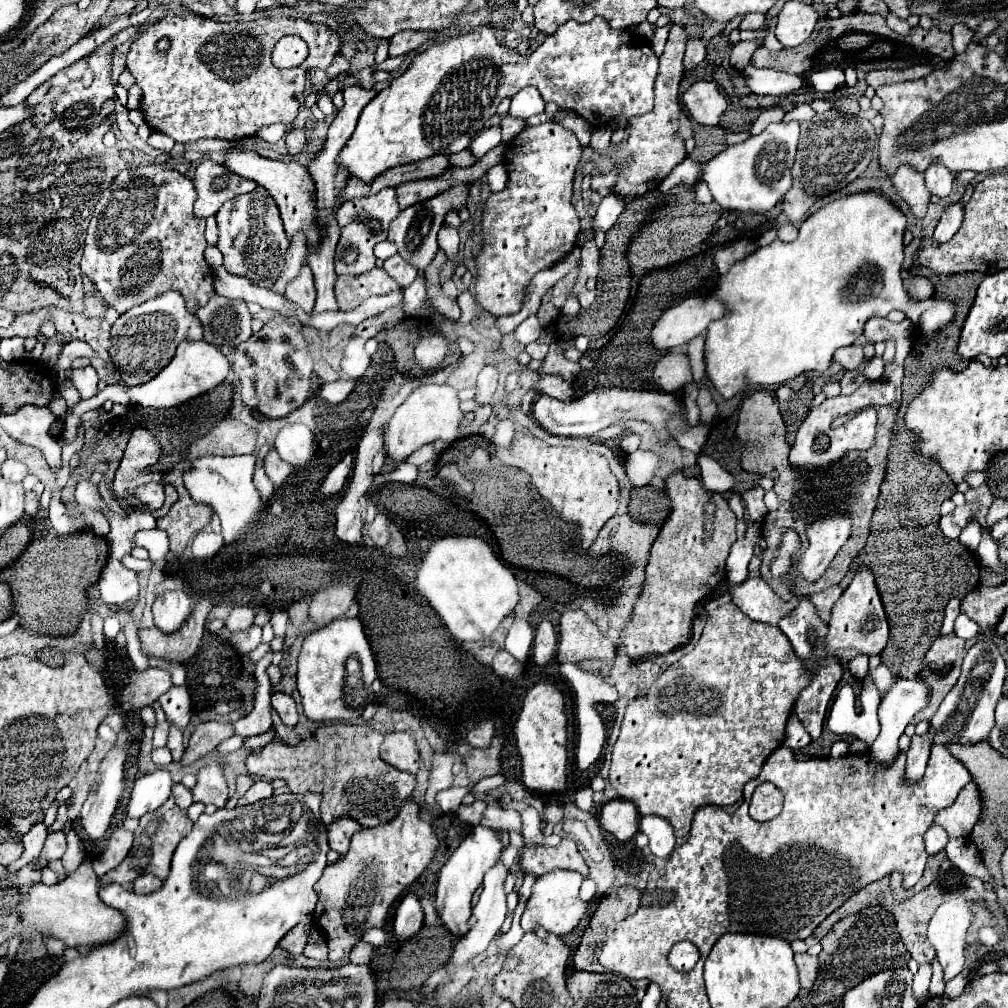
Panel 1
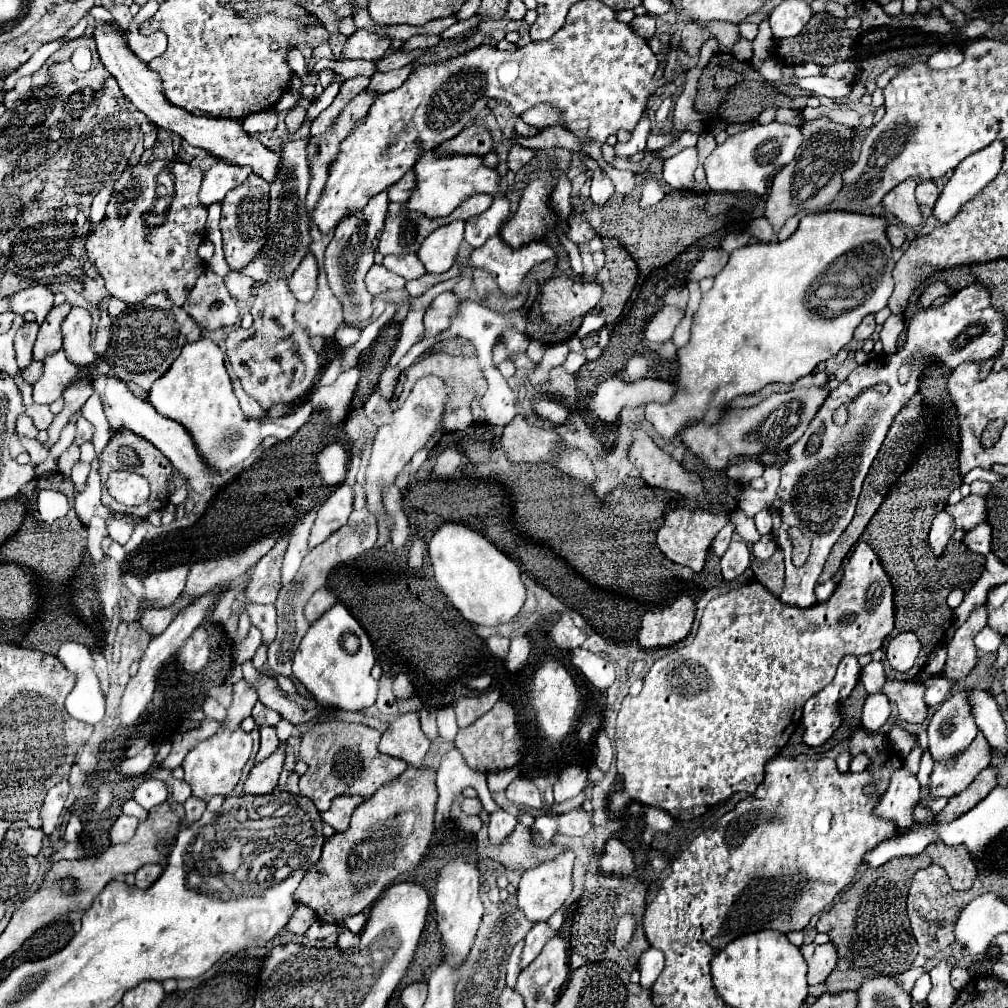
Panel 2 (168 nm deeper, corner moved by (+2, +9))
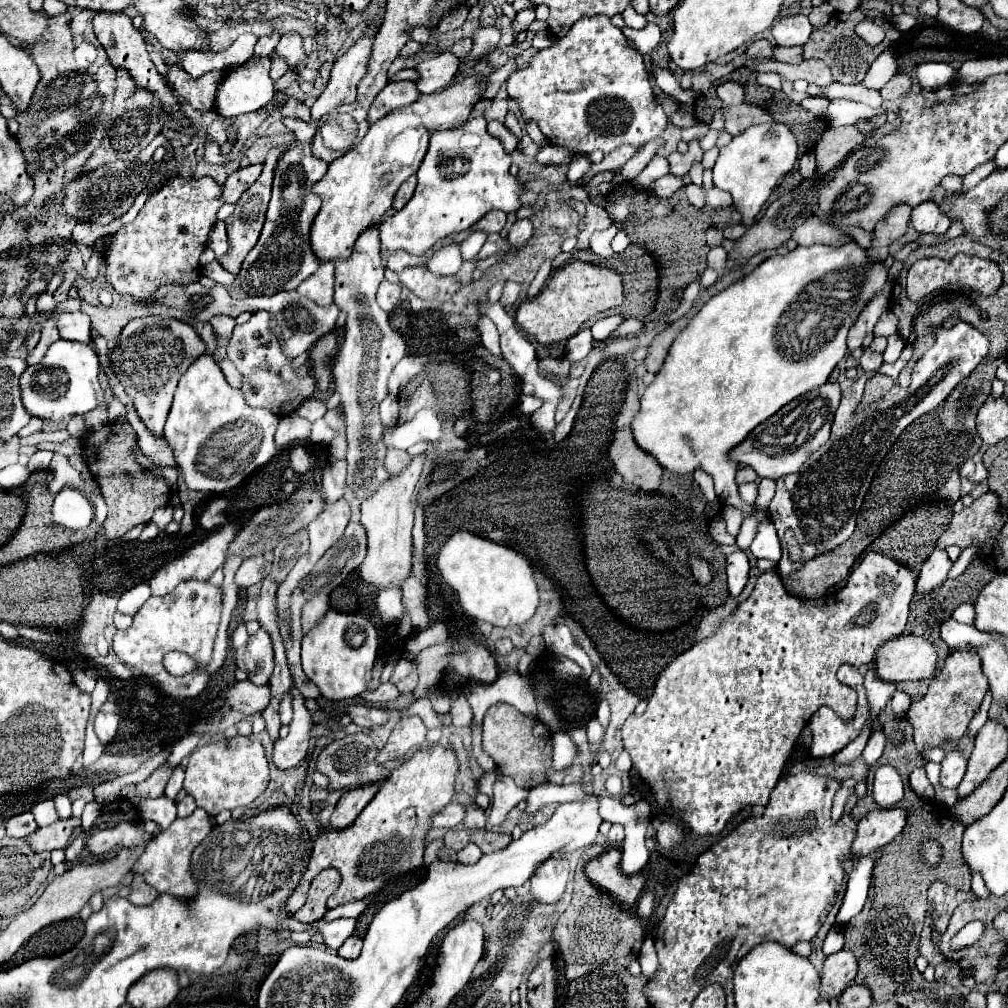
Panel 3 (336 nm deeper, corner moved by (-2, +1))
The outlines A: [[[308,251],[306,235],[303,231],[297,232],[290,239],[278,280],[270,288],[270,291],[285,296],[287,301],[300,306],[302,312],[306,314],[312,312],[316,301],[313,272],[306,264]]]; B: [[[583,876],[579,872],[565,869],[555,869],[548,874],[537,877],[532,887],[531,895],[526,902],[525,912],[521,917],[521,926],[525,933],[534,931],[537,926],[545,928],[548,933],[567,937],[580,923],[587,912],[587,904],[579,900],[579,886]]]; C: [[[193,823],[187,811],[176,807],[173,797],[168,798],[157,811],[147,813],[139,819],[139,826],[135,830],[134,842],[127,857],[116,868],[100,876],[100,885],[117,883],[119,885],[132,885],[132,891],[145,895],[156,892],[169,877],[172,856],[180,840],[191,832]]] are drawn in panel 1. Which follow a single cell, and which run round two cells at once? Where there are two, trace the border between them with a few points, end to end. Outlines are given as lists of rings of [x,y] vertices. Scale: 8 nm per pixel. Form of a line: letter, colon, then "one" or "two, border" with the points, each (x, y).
A: two, border (305, 262), (300, 267), (298, 274), (286, 285), (285, 295)
B: one
C: two, border (164, 880), (151, 873), (143, 873), (132, 884)

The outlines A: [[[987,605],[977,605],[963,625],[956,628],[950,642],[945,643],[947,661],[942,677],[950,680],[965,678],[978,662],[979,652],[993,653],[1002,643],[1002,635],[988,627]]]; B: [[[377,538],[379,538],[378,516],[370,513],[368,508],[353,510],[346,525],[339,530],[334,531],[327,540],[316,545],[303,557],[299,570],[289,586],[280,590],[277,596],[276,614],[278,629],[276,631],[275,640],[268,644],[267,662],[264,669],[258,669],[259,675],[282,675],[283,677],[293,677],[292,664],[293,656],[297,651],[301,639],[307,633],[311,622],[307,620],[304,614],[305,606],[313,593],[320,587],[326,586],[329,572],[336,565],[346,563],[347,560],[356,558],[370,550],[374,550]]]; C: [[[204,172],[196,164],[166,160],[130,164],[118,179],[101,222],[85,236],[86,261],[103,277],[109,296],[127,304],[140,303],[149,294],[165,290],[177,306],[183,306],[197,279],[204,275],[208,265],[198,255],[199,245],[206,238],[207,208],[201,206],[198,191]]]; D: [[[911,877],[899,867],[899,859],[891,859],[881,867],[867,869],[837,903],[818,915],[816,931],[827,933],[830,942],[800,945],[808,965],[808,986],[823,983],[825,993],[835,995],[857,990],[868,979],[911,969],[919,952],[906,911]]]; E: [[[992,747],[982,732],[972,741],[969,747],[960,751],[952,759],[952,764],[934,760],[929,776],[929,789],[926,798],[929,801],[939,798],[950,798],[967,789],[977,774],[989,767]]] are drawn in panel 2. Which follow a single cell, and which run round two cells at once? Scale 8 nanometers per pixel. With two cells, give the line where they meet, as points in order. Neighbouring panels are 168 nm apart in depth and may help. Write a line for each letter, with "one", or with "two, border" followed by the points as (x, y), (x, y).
A: two, border (987, 626), (985, 625), (972, 637), (973, 645), (979, 651)
B: one
C: one
D: two, border (830, 941), (836, 951), (837, 960), (823, 983)
E: one

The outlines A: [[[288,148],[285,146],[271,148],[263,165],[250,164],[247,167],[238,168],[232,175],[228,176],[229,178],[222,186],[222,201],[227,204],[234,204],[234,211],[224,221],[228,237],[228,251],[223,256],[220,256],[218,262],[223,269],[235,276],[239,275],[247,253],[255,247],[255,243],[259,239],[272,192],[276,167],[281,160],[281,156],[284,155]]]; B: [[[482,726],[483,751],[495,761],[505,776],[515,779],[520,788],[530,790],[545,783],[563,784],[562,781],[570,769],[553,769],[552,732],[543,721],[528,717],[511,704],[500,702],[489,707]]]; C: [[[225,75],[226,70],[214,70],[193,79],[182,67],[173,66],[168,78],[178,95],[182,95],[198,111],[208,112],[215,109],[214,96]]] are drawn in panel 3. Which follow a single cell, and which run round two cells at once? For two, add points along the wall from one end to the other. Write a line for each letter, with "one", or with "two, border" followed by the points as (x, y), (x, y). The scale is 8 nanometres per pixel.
A: two, border (263, 165), (258, 177), (234, 204)
B: one
C: one

